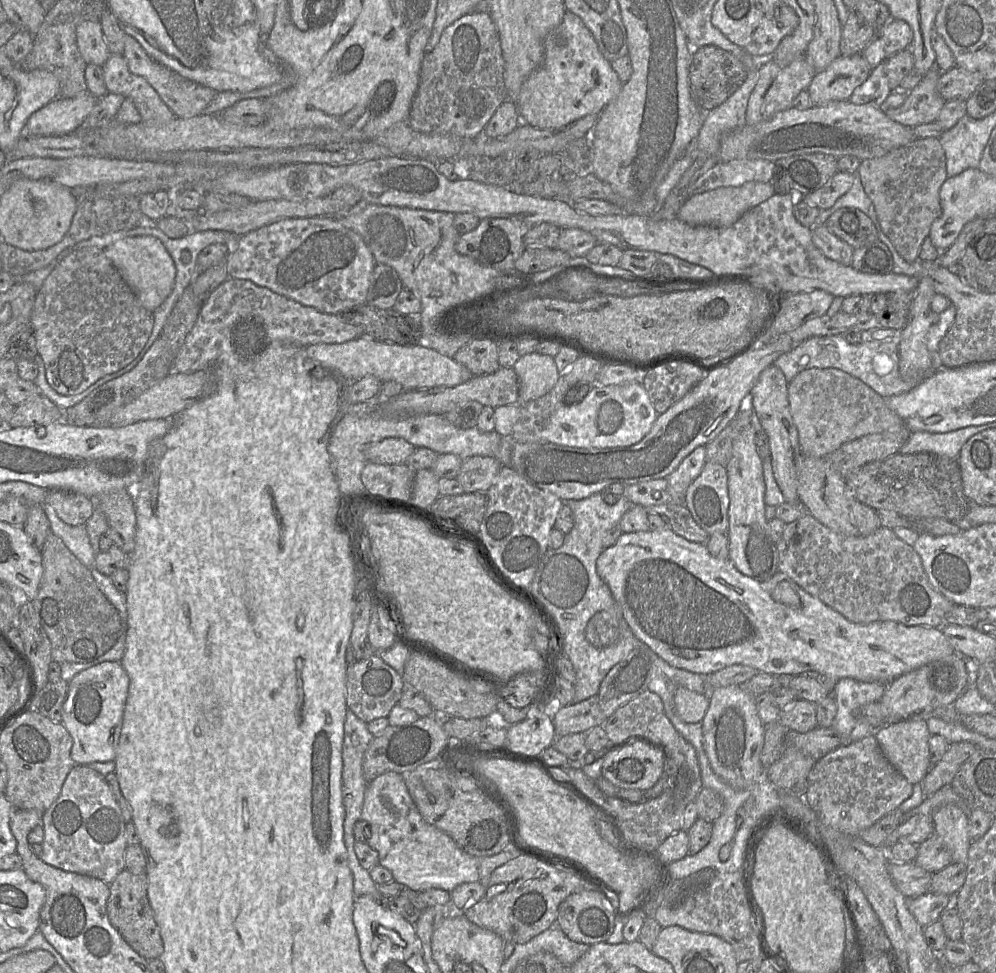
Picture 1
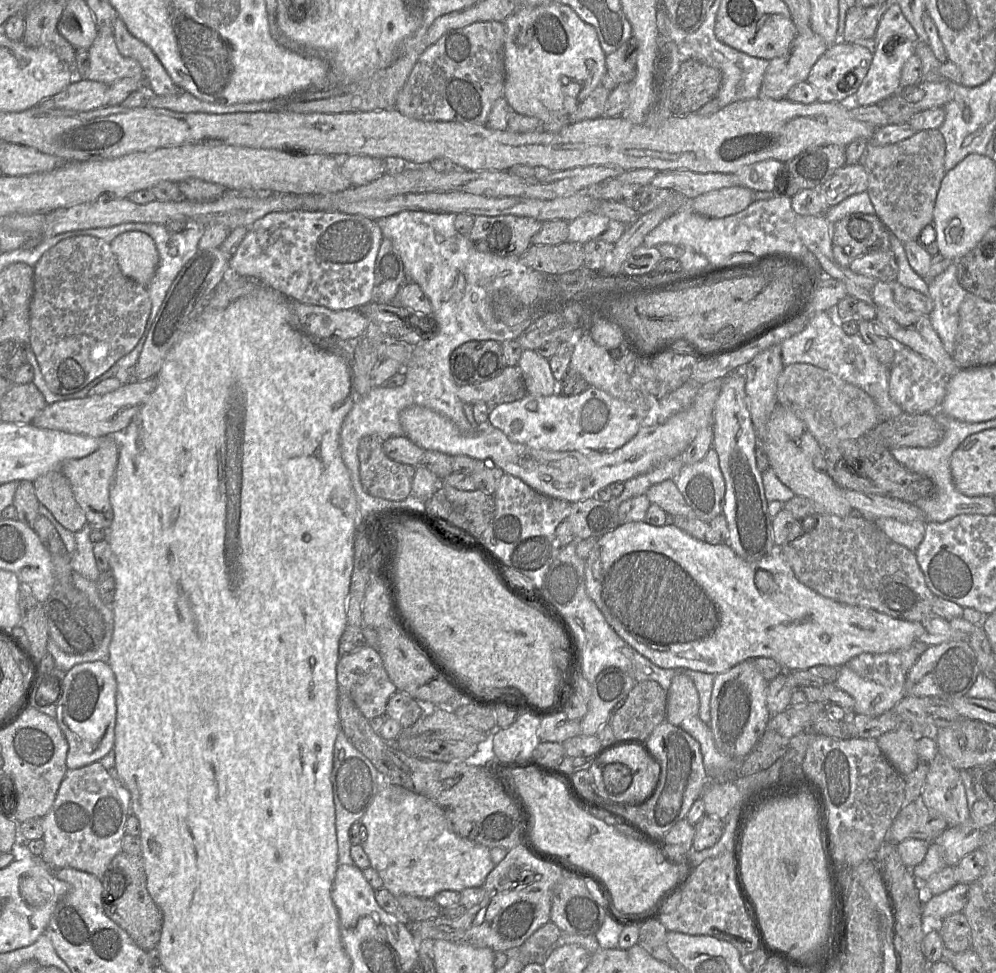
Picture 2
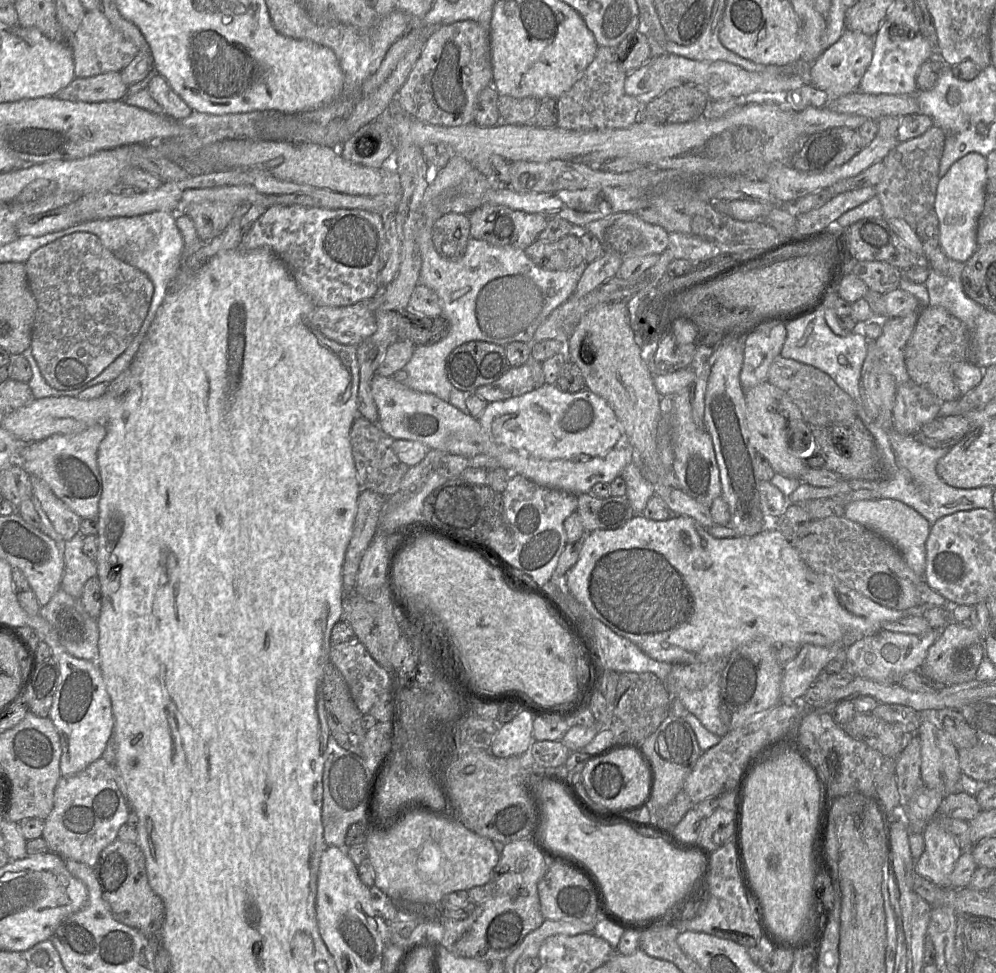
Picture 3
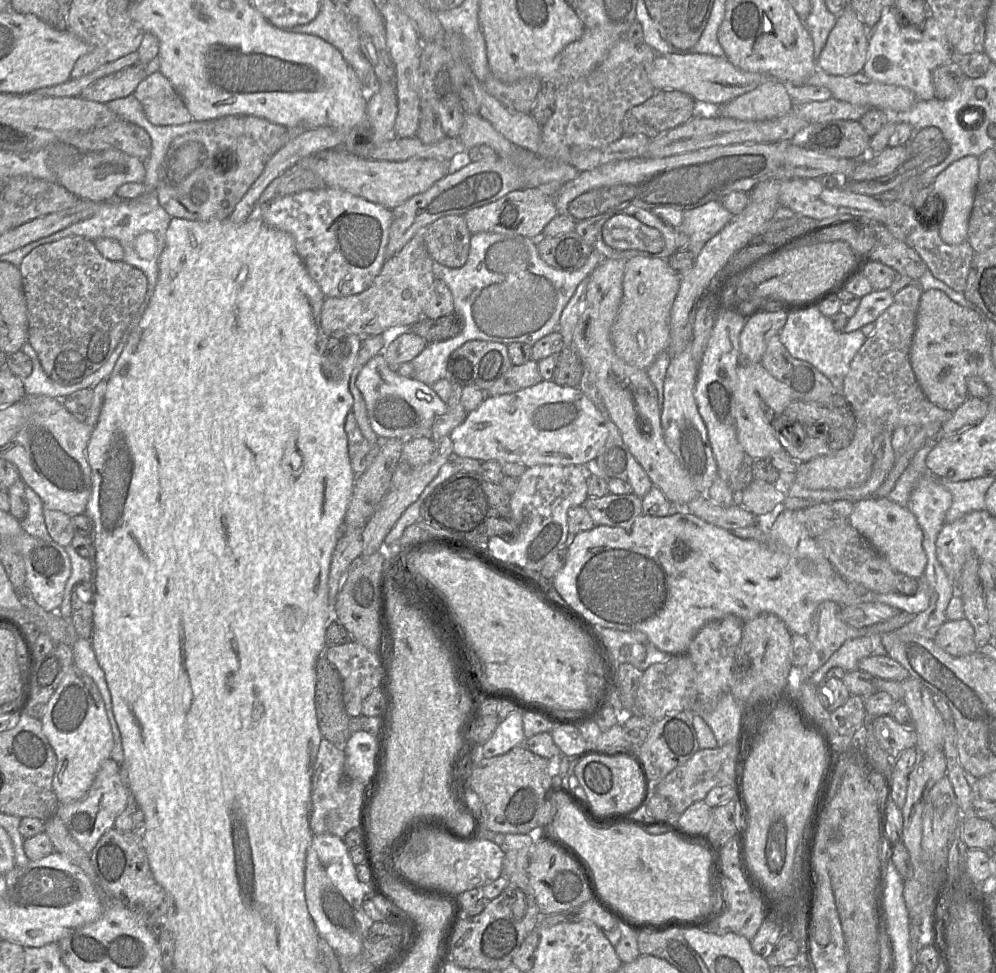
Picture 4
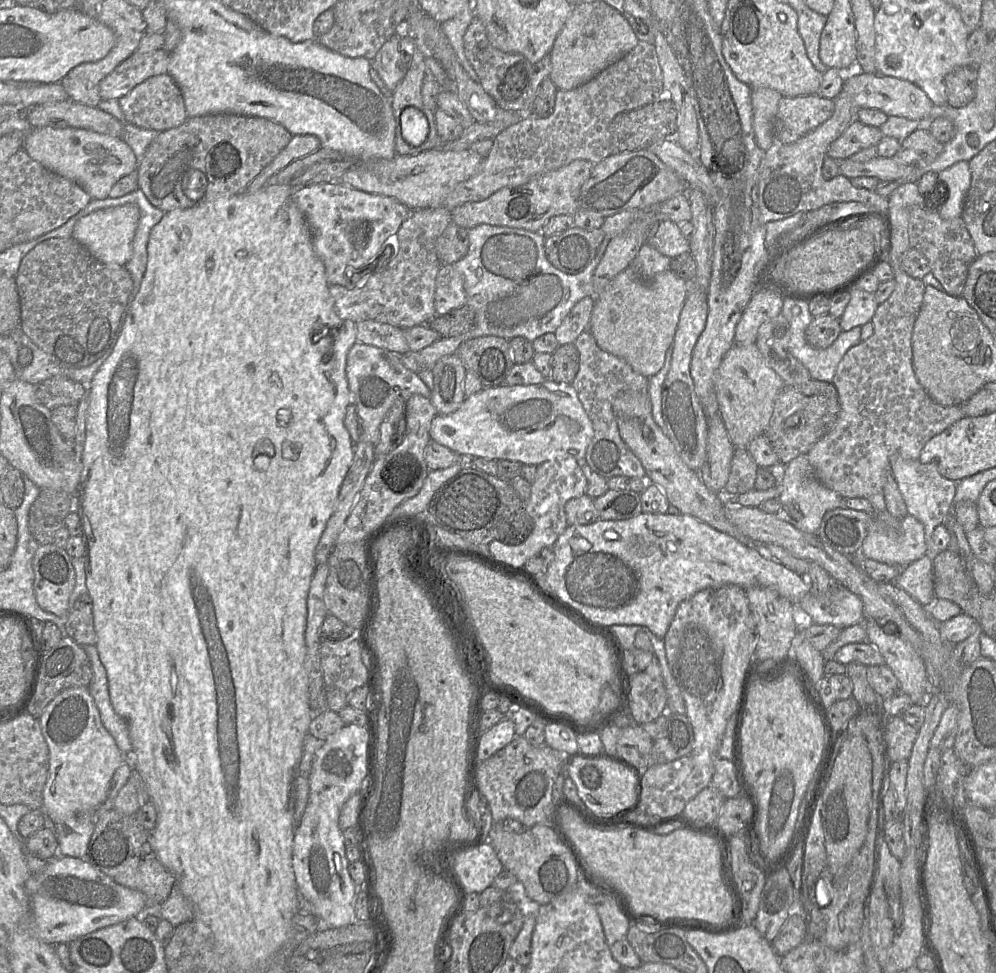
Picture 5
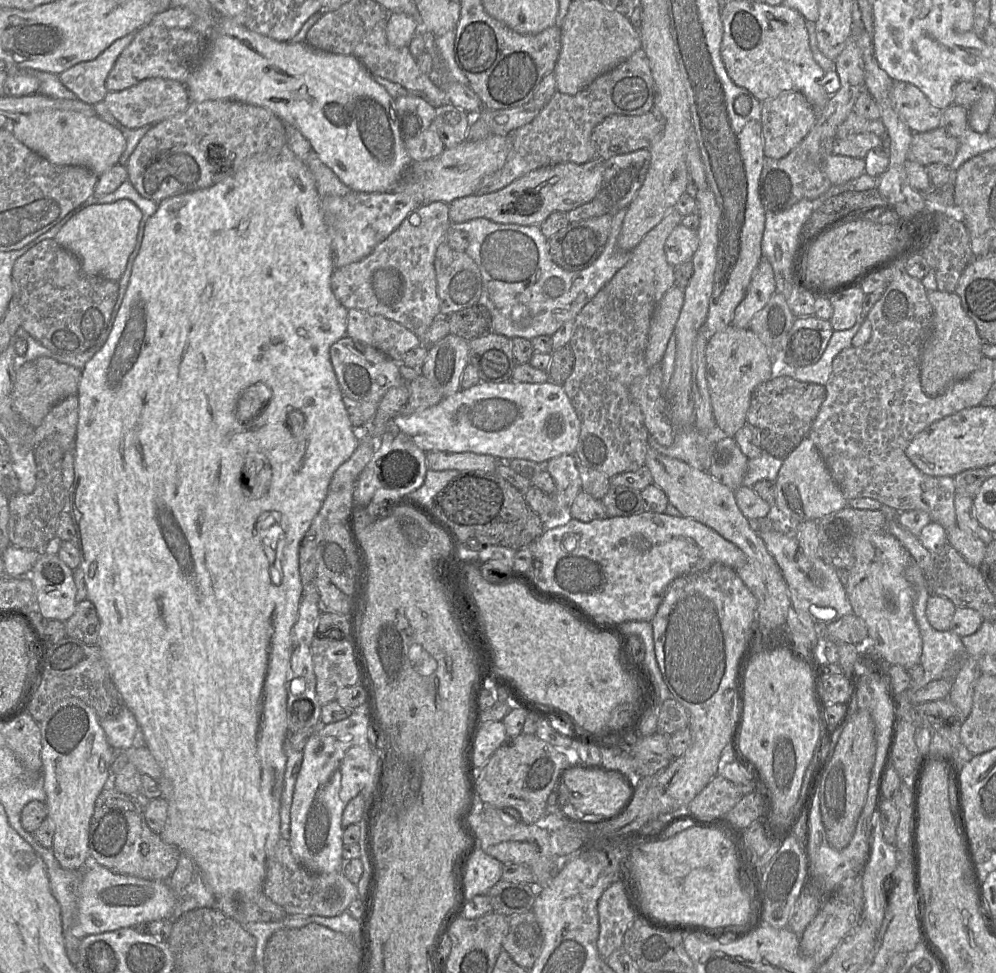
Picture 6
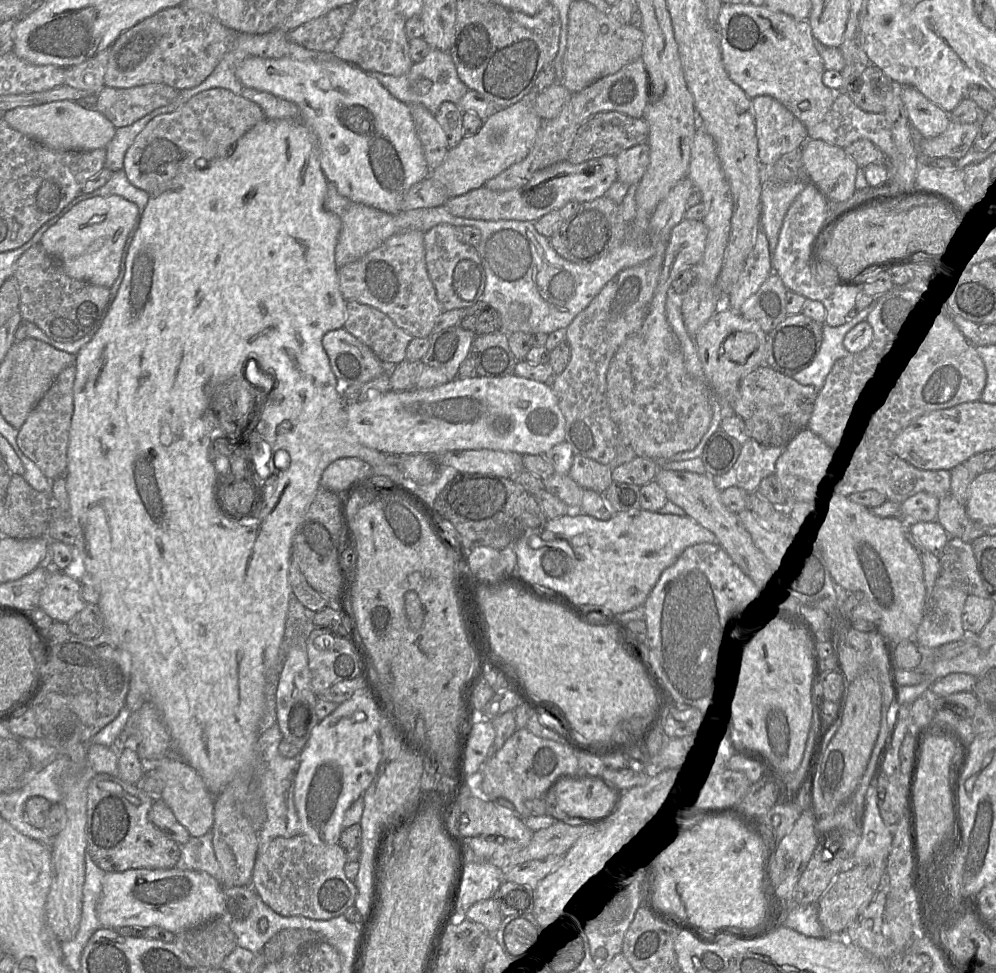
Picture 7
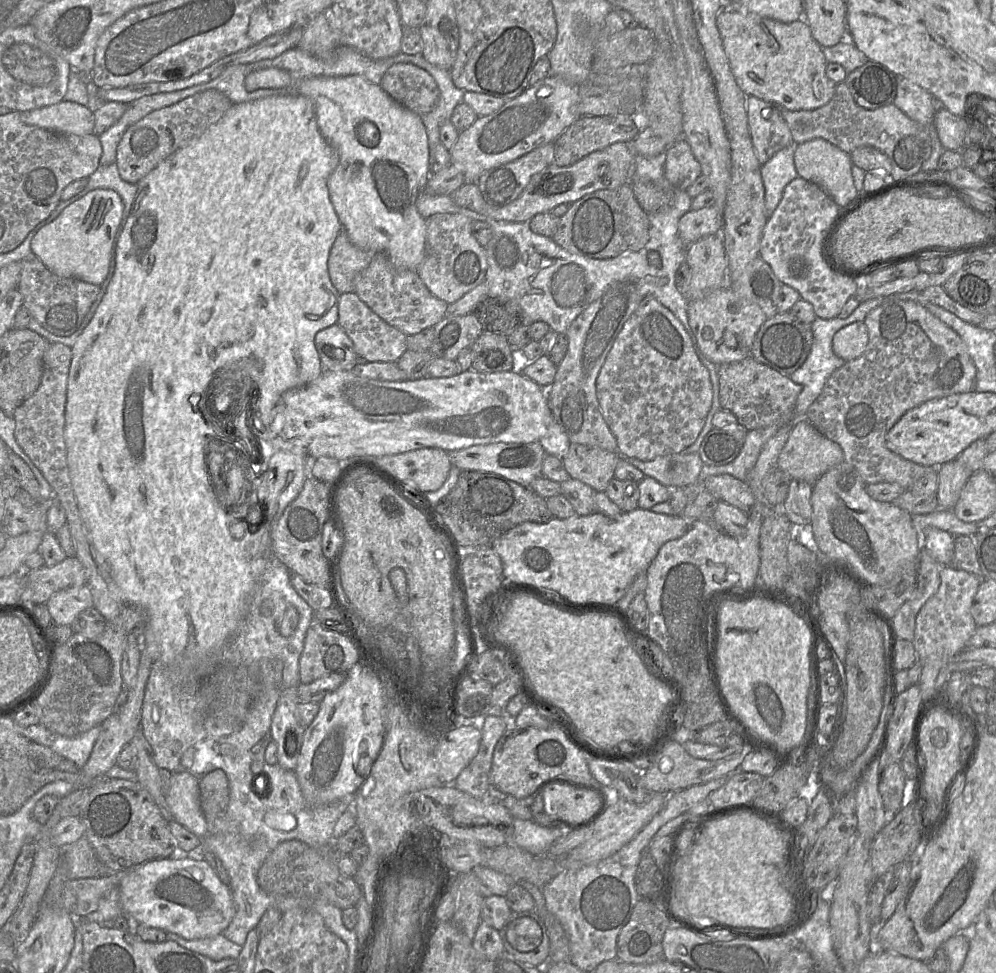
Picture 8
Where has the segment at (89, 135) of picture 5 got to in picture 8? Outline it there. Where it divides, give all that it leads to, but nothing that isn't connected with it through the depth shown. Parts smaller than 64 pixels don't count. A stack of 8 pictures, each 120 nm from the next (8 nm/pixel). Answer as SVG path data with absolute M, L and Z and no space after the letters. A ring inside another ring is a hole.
M62 100L57 104L20 112L21 120L31 126L63 134L93 134L94 114L86 106Z

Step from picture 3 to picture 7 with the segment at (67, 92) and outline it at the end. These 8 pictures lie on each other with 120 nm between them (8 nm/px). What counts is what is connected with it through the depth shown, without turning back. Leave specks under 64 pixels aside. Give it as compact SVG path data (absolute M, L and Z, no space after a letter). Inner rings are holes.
M183 5L167 8L123 32L109 47L106 87L162 83L178 91L201 84L232 47L237 33L213 16Z

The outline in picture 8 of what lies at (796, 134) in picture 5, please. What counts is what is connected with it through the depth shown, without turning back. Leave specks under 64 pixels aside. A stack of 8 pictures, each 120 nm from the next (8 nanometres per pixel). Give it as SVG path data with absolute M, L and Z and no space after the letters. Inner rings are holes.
M746 96L747 123L760 164L793 143L791 131L775 104Z

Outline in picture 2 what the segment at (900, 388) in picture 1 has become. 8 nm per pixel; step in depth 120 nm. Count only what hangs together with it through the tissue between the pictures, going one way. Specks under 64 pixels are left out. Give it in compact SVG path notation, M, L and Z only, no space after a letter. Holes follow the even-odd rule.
M817 312L807 316L806 327L781 344L784 367L794 363L812 364L861 388L874 400L881 420L902 414L902 408L891 399L889 394L890 367L879 362L861 335L846 334L841 324L835 323L827 312Z

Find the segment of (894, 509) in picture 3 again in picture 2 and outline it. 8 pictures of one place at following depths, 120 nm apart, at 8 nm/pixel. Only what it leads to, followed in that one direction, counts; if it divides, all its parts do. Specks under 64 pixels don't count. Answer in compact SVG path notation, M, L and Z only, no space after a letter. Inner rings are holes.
M886 517L873 521L892 541L914 552L925 535L926 521L901 522Z

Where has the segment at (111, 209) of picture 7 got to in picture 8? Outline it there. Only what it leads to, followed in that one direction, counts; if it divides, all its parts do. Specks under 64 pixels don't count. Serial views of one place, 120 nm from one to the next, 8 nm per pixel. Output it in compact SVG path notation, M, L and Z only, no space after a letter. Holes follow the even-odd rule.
M103 188L92 190L41 228L32 239L31 251L54 274L101 286L109 272L122 214L123 202L116 191Z

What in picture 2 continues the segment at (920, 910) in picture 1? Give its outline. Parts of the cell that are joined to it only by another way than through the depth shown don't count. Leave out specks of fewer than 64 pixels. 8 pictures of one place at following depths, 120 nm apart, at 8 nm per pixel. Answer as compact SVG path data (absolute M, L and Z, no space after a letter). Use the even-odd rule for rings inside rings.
M958 883L941 894L929 897L922 908L924 928L941 922L951 914L961 912L968 899L968 890L969 884Z

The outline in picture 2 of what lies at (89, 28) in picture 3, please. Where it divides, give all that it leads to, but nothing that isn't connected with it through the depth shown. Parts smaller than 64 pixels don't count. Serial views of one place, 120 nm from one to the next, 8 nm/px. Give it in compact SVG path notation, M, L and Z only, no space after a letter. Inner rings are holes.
M99 31L87 51L89 70L84 79L103 82L109 86L123 78L145 81L140 63L119 52L112 33Z

